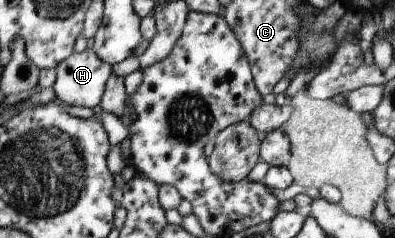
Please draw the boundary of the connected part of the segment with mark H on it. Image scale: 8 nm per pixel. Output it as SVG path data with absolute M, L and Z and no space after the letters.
M92 49L71 52L55 69L53 96L70 107L88 109L100 103L106 79L112 74L111 66L98 59Z

